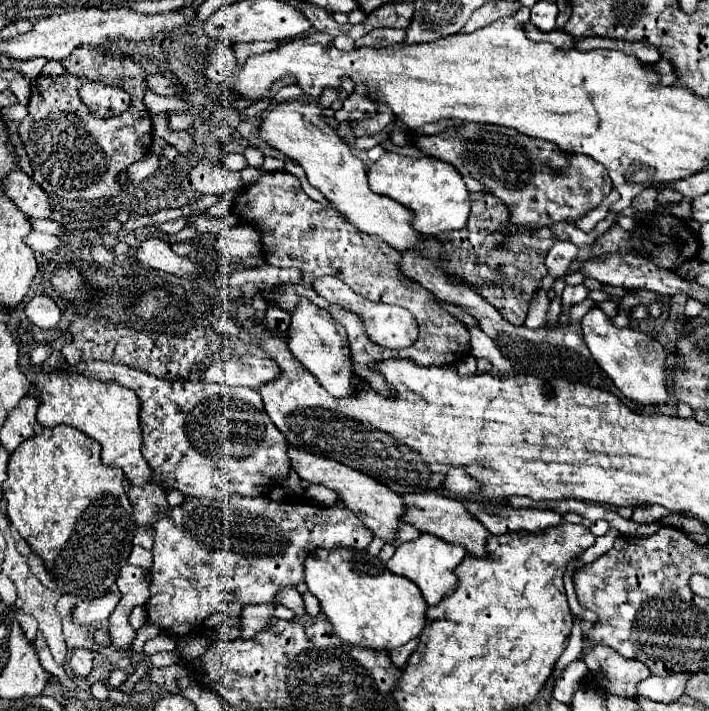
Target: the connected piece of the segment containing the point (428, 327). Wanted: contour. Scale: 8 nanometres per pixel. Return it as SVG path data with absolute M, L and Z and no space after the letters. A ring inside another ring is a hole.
M267 171L259 177L259 181L247 185L241 189L241 193L237 195L235 201L231 201L231 213L237 221L247 221L249 225L253 225L261 239L263 239L263 257L269 265L275 265L275 267L293 267L293 269L299 269L301 271L301 281L299 283L283 283L283 285L277 285L275 289L271 289L273 293L273 305L277 305L279 309L285 309L289 313L295 311L297 303L301 297L309 299L311 303L315 303L317 307L329 311L333 315L333 319L337 319L345 329L347 329L347 339L349 339L349 349L351 349L351 355L353 355L353 369L355 373L365 379L369 383L371 389L375 389L379 395L383 397L397 397L397 391L387 383L387 379L379 373L379 371L371 371L367 365L371 363L379 363L379 361L385 361L385 359L411 359L419 365L457 365L459 361L463 361L465 357L469 357L471 353L471 343L469 343L469 331L465 327L465 323L461 323L459 317L451 315L445 305L441 301L435 299L435 295L431 291L427 291L425 287L421 287L421 283L417 281L411 281L411 283L403 283L401 281L401 269L399 269L399 263L401 263L401 253L399 251L393 251L393 247L389 247L387 243L381 241L377 237L369 237L361 231L355 231L345 219L341 219L341 215L337 215L337 211L333 209L325 209L323 203L317 203L313 201L303 189L301 189L301 183L295 175L287 173L287 171ZM323 275L333 275L337 279L341 279L343 283L347 283L355 293L359 293L361 297L367 297L375 303L389 303L389 305L401 305L405 309L409 309L413 313L413 317L417 319L419 323L419 339L417 343L413 343L411 347L407 349L383 349L381 345L375 345L373 341L367 341L367 331L365 331L365 323L359 315L351 313L349 309L341 307L341 305L333 305L329 303L327 299L323 299L321 295L317 295L317 291L313 289L313 281L323 277Z

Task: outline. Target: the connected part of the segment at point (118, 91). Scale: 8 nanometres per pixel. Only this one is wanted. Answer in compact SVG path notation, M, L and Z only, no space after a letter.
M87 83L81 85L77 93L95 117L121 115L131 107L131 95L121 87L105 83Z

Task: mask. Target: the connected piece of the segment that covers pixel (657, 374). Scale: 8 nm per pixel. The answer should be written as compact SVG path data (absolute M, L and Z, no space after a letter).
M593 307L589 313L585 313L585 317L581 319L581 331L593 359L613 379L613 383L625 397L641 405L669 401L665 381L665 351L657 339L651 339L649 335L631 327L621 329L613 325L613 321L599 307Z

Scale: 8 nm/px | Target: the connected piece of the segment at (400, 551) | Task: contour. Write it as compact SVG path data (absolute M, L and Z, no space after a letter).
M423 533L415 541L399 543L395 555L385 565L391 573L411 579L421 589L421 593L429 605L437 605L445 593L455 589L457 577L453 575L453 569L465 559L465 555L467 555L467 551L463 547L445 543L443 539L439 539L431 533Z

